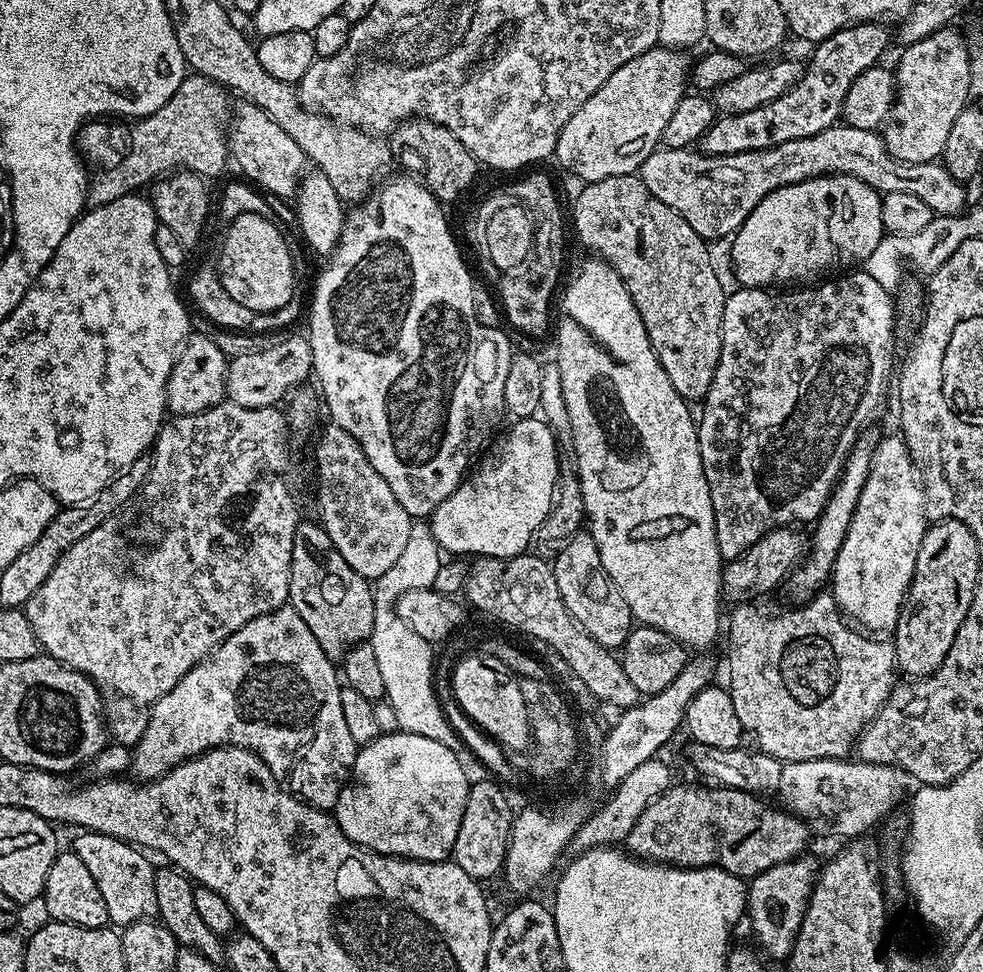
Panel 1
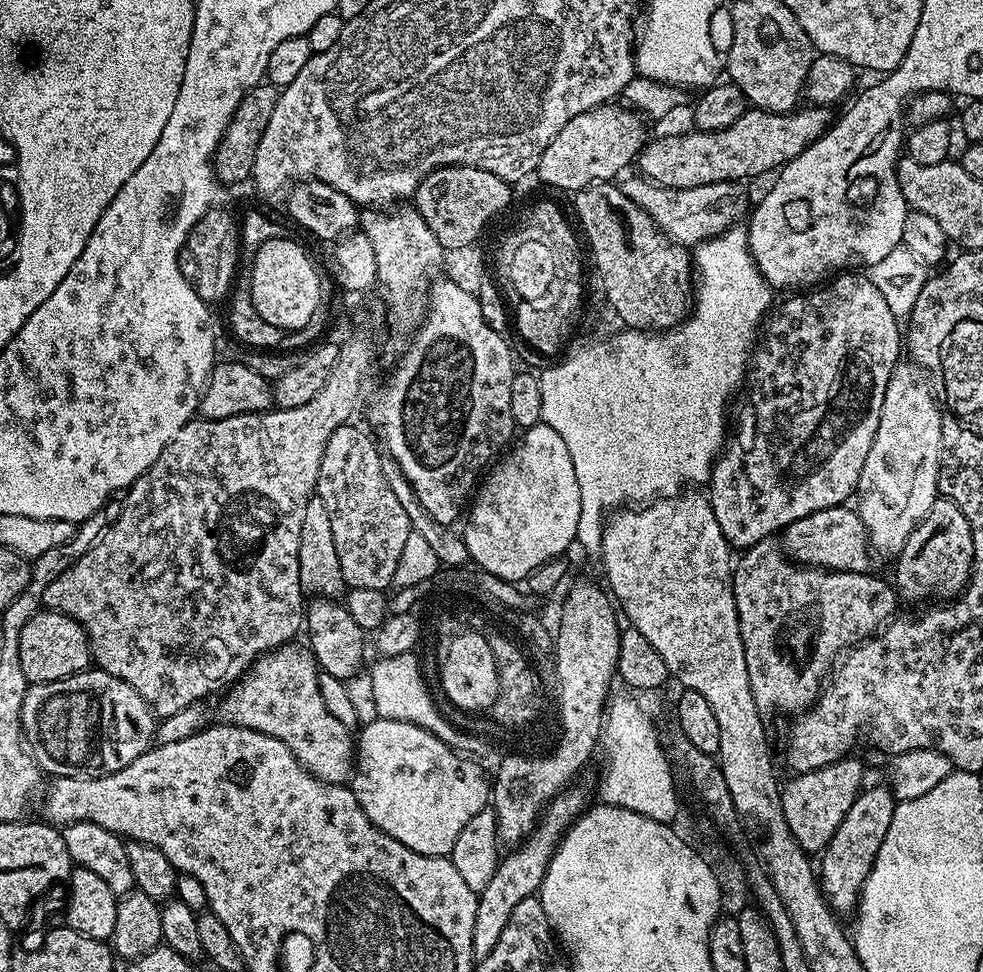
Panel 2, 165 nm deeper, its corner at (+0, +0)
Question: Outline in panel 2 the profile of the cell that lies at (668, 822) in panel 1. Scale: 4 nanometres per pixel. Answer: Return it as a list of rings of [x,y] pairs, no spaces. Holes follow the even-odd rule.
[[[845,758],[813,772],[793,775],[791,777],[793,780],[781,787],[780,801],[786,826],[790,826],[790,834],[794,834],[803,852],[823,853],[830,838],[834,838],[834,830],[842,826],[842,818],[846,818],[846,810],[854,806],[856,796],[862,791],[862,785],[865,783],[863,782],[864,764],[860,760],[852,759]]]

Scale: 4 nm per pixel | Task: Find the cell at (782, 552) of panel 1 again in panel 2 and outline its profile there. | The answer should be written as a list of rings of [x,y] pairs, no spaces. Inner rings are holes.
[[[839,504],[798,522],[790,522],[782,530],[778,543],[789,560],[809,568],[824,568],[828,572],[866,572],[871,573],[873,553],[868,542],[868,528],[862,522],[855,507]]]

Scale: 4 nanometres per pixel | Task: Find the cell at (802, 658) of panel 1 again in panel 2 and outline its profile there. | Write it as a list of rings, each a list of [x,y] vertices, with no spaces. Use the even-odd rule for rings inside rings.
[[[772,538],[760,540],[739,553],[732,569],[732,593],[740,619],[750,690],[758,710],[768,718],[775,712],[799,714],[811,708],[841,653],[881,631],[898,605],[895,587],[889,581],[887,584],[879,580],[876,574],[828,572],[824,568],[801,566],[789,560]]]

